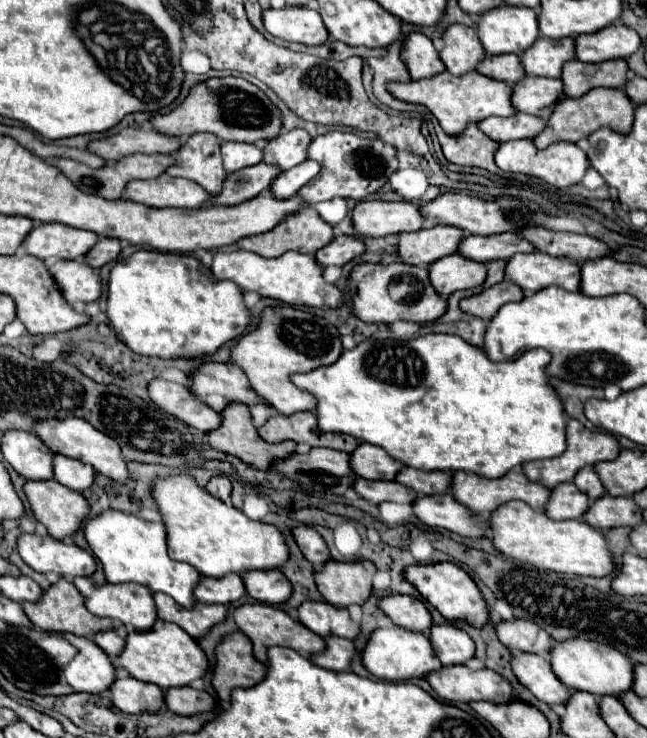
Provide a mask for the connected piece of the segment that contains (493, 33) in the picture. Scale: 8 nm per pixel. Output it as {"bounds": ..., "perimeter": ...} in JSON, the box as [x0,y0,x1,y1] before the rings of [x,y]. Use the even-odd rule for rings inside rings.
{"bounds":[477,5,539,55],"perimeter":[[[501,5],[481,15],[477,33],[489,55],[521,55],[539,37],[537,13],[529,7]]]}

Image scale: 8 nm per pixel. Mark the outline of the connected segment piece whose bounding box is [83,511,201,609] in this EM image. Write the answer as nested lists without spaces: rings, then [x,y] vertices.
[[[105,511],[99,517],[89,519],[83,531],[95,557],[101,561],[109,583],[139,583],[145,585],[151,593],[163,591],[171,595],[187,609],[195,607],[197,599],[193,591],[201,581],[201,573],[197,573],[197,569],[189,563],[173,561],[169,557],[163,523],[149,523],[123,511]]]

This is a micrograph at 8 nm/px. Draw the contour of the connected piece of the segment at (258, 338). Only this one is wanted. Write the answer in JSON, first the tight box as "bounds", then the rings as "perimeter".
{"bounds":[231,305,343,415],"perimeter":[[[275,305],[265,307],[259,317],[259,325],[241,335],[235,347],[231,347],[231,363],[235,363],[247,375],[253,391],[257,391],[259,397],[277,409],[277,413],[293,415],[297,411],[313,411],[315,399],[297,389],[289,381],[289,375],[335,363],[341,351],[343,347],[339,341],[339,331],[327,319],[289,305]]]}

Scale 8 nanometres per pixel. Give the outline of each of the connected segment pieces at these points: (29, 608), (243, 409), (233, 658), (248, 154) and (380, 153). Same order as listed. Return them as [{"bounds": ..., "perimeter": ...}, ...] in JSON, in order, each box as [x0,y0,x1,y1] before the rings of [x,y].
[{"bounds":[23,579,113,637],"perimeter":[[[59,579],[53,587],[49,587],[43,593],[41,603],[23,603],[23,609],[27,613],[27,617],[31,619],[31,623],[43,631],[55,631],[55,633],[73,633],[77,637],[93,637],[95,633],[103,633],[103,631],[111,631],[113,629],[113,621],[111,619],[103,619],[93,615],[87,607],[85,607],[85,597],[79,593],[79,589],[67,581],[67,579]]]},{"bounds":[203,403,297,471],"perimeter":[[[231,403],[223,409],[221,413],[221,425],[219,429],[215,431],[207,431],[203,435],[203,445],[209,445],[211,449],[215,451],[223,451],[223,453],[229,453],[233,457],[239,457],[243,463],[255,467],[255,469],[261,469],[261,471],[267,471],[269,469],[269,463],[281,455],[289,455],[289,451],[295,451],[297,449],[297,443],[293,441],[281,441],[281,443],[267,443],[263,441],[259,435],[257,435],[257,429],[253,427],[251,423],[251,415],[249,415],[249,407],[243,405],[243,403]]]},{"bounds":[213,633,265,703],"perimeter":[[[233,633],[219,643],[213,687],[223,703],[231,701],[233,689],[253,687],[261,683],[265,675],[265,665],[255,659],[253,645],[243,633]]]},{"bounds":[221,141,263,173],"perimeter":[[[225,141],[225,143],[221,143],[221,153],[223,153],[223,167],[227,173],[257,165],[263,159],[261,149],[251,143]]]},{"bounds":[297,131,397,205],"perimeter":[[[329,131],[315,137],[307,149],[307,157],[315,159],[321,165],[319,175],[311,179],[305,187],[301,187],[301,191],[297,193],[309,205],[329,201],[333,197],[351,197],[355,201],[361,201],[363,197],[383,187],[397,171],[395,149],[391,145],[385,145],[383,141],[371,143],[369,139],[361,139],[355,133],[347,131]]]}]

